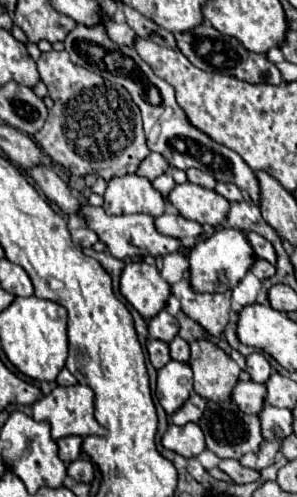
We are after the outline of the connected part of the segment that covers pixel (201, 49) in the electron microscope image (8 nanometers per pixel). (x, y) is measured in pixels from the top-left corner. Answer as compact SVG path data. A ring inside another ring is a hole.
M199 24L189 32L183 32L177 36L177 48L179 52L183 52L189 62L205 72L215 72L215 74L227 74L227 76L235 76L239 80L251 82L251 84L281 84L281 72L279 68L267 60L265 54L255 54L243 48L243 44L237 38L229 38L223 36L221 32L217 32L211 24Z

